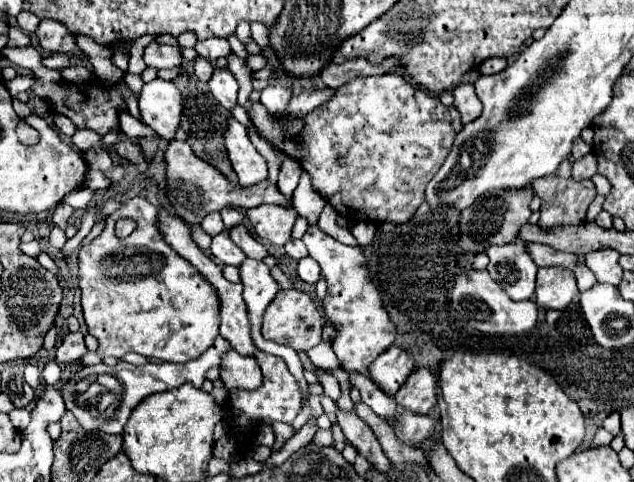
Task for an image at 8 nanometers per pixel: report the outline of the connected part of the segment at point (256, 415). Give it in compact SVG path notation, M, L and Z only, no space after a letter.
M257 352L255 358L257 358L257 362L259 362L259 366L263 370L263 384L253 392L235 390L229 396L227 408L235 418L235 426L245 430L245 428L249 428L249 426L253 426L257 422L271 424L271 422L277 422L277 420L291 424L295 420L295 416L301 412L301 406L303 406L297 380L291 376L291 372L289 372L289 368L287 368L283 358L267 354L267 352Z

